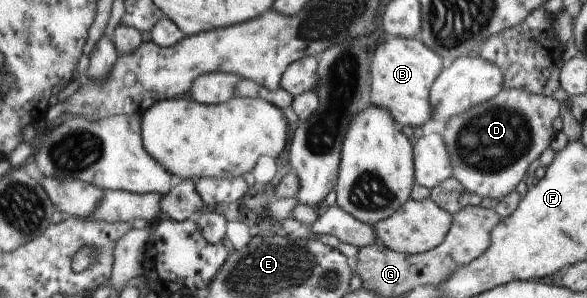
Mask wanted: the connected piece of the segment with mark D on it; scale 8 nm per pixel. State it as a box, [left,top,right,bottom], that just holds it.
[441,89,558,199]

